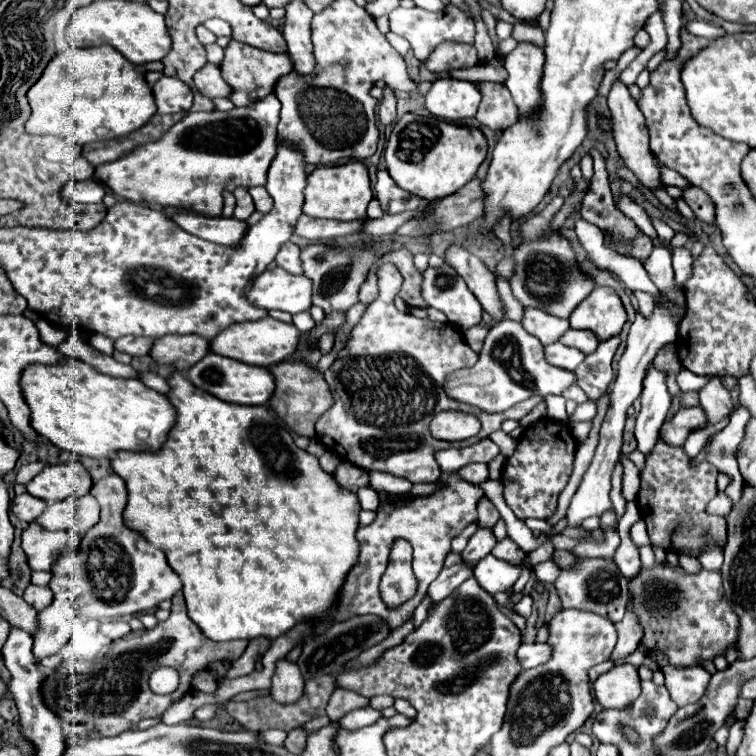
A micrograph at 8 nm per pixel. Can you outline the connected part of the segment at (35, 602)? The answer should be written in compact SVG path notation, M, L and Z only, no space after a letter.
M30 584L30 586L24 590L24 596L22 596L22 598L40 612L40 610L44 610L44 608L52 602L52 590L50 590L48 586Z

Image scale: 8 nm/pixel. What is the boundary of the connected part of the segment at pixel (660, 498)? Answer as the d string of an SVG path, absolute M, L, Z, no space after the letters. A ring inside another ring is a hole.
M658 438L656 448L646 456L644 470L640 470L640 492L638 492L638 508L642 520L648 526L648 536L652 546L660 546L666 552L674 552L678 556L694 556L698 558L708 544L708 538L716 546L726 544L726 518L714 516L706 512L708 502L716 496L716 466L708 462L692 464L692 458L684 452L682 446L670 446L662 438Z

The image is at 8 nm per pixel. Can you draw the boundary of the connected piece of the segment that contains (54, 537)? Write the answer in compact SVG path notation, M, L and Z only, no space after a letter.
M32 522L22 532L22 550L28 558L28 566L32 570L50 570L54 560L68 548L78 548L76 536L64 530L48 532L40 528L36 522Z

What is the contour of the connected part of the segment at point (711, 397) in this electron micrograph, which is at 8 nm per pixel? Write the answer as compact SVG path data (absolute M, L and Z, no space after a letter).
M716 376L700 390L700 406L706 410L708 424L718 424L720 420L730 418L734 412L730 392L724 390L724 386Z

